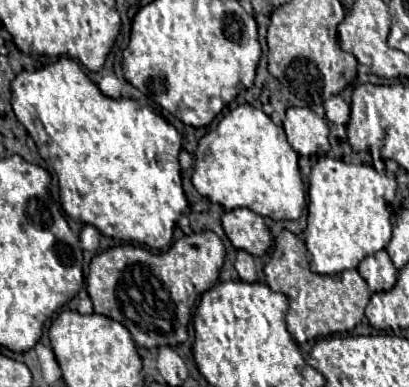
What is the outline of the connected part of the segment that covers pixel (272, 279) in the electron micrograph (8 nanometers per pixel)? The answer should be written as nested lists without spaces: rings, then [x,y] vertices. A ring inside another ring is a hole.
[[[283,230],[275,238],[275,250],[265,264],[267,284],[275,292],[283,292],[289,298],[287,330],[299,346],[305,346],[319,336],[351,332],[361,320],[365,306],[369,304],[371,290],[357,270],[345,270],[335,278],[313,274],[307,262],[307,248],[293,232]]]

